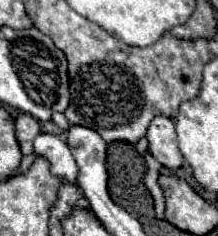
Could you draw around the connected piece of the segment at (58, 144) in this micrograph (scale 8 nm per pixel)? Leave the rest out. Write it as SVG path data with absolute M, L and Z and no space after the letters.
M42 132L34 140L34 152L50 162L52 176L58 176L66 184L78 186L78 164L66 142L54 134Z

